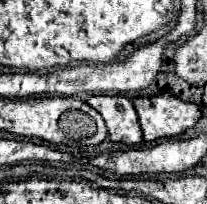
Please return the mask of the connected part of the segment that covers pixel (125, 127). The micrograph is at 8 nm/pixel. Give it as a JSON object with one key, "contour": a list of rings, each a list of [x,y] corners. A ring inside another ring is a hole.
{"contour":[[[95,94],[95,96],[89,96],[87,102],[103,116],[111,142],[123,142],[131,146],[137,146],[143,142],[137,112],[133,108],[133,102],[127,96]]]}

